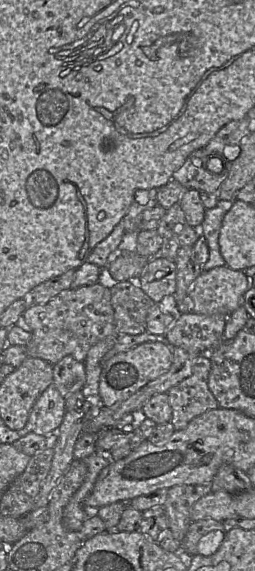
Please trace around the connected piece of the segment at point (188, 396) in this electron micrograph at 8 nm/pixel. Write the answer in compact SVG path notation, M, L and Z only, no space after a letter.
M208 354L198 355L194 358L191 376L167 391L172 408L170 422L175 431L184 429L201 414L220 407L208 386L210 370Z

